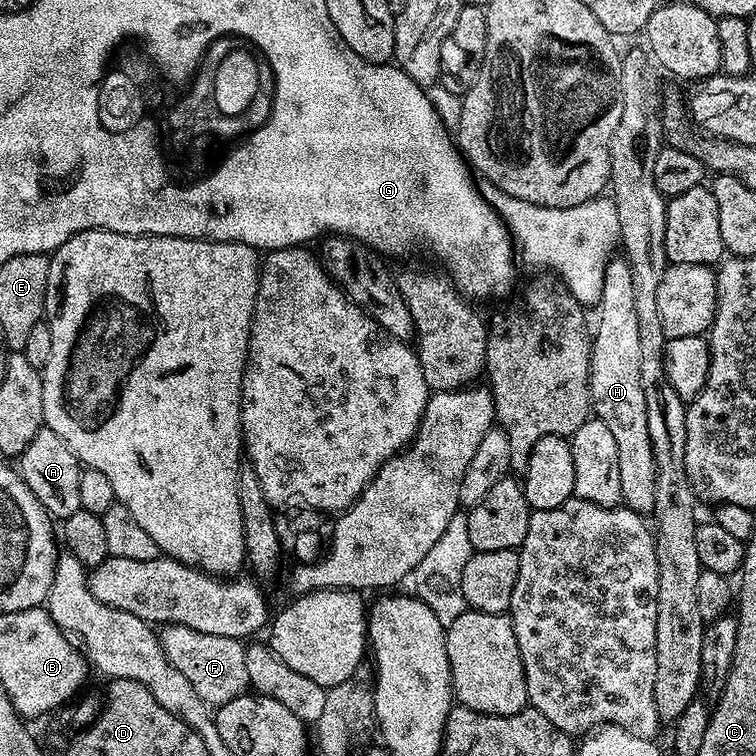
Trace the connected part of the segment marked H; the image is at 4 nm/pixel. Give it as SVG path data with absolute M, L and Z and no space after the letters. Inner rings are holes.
M613 258L606 266L602 284L602 298L598 305L600 313L594 320L592 336L592 355L588 374L588 393L592 395L591 411L595 419L606 422L614 443L618 445L618 479L622 485L623 507L641 514L648 514L656 507L654 502L654 450L650 442L650 429L646 422L646 394L642 386L642 361L638 338L638 310L634 310L634 281L630 275L630 266L624 258Z

